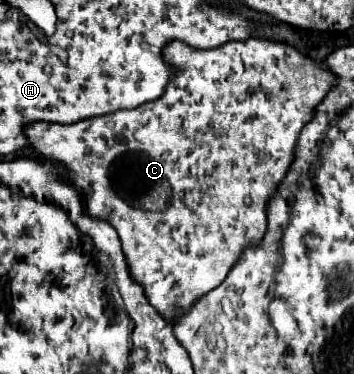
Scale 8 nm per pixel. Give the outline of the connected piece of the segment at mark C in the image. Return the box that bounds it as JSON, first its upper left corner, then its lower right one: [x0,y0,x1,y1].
[24,39,336,321]

